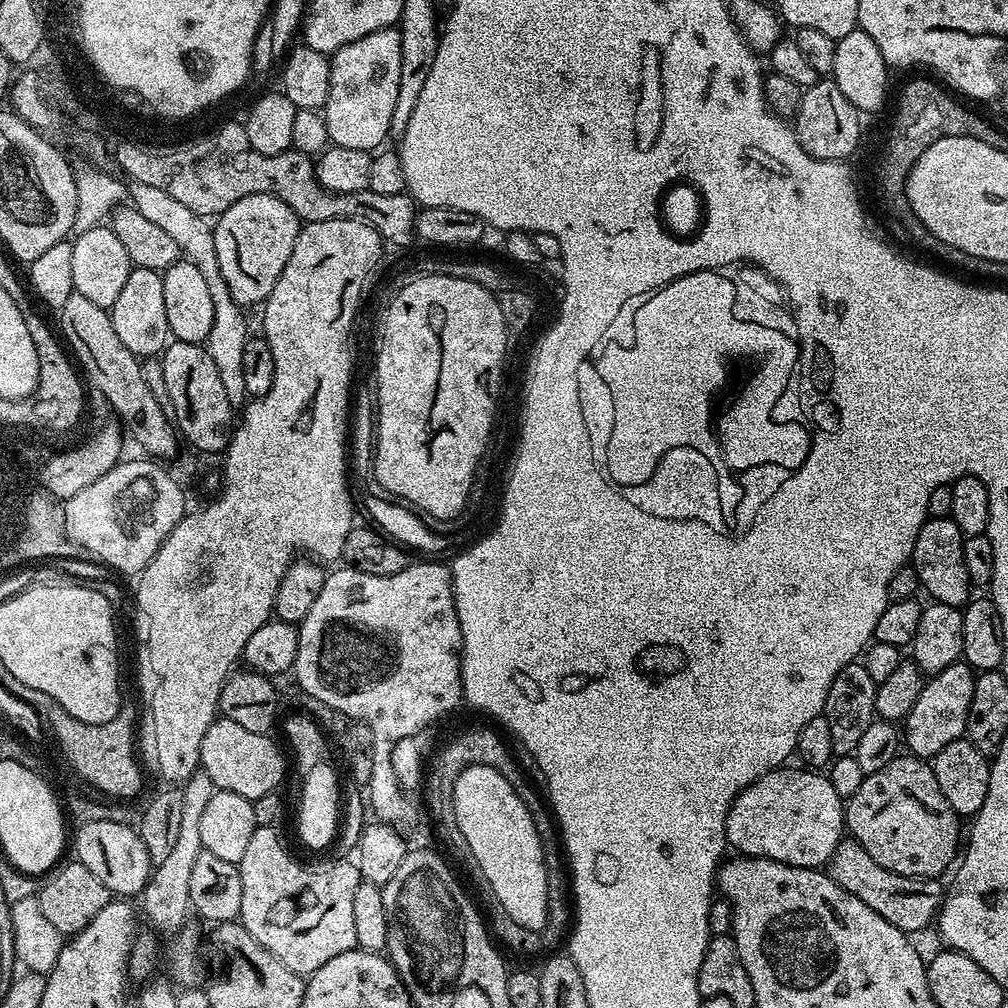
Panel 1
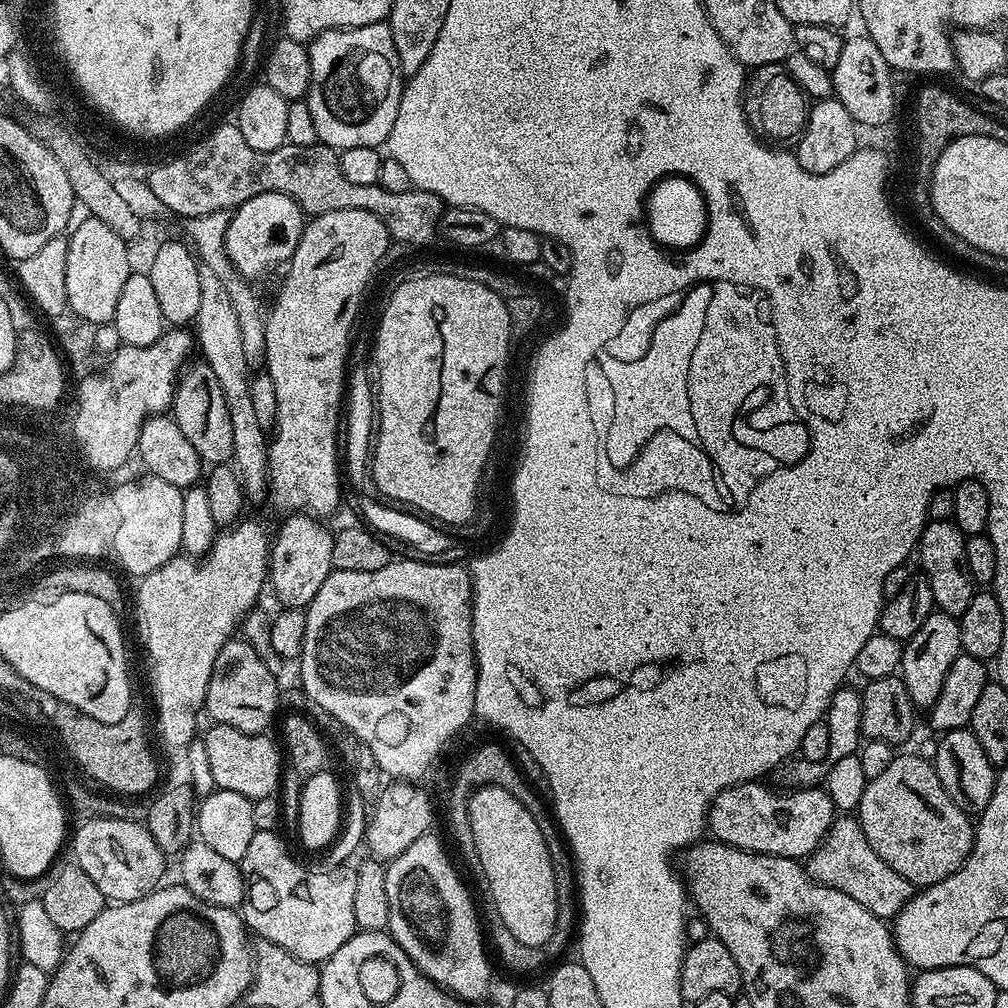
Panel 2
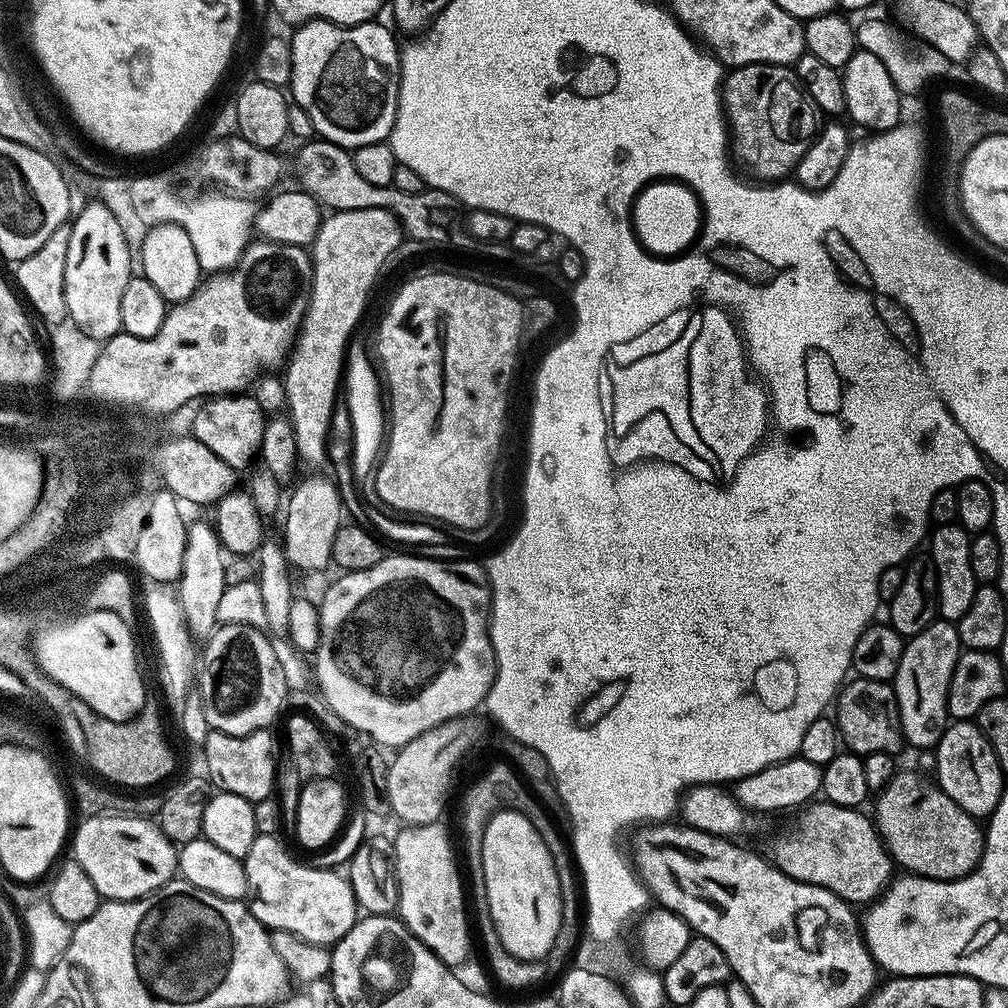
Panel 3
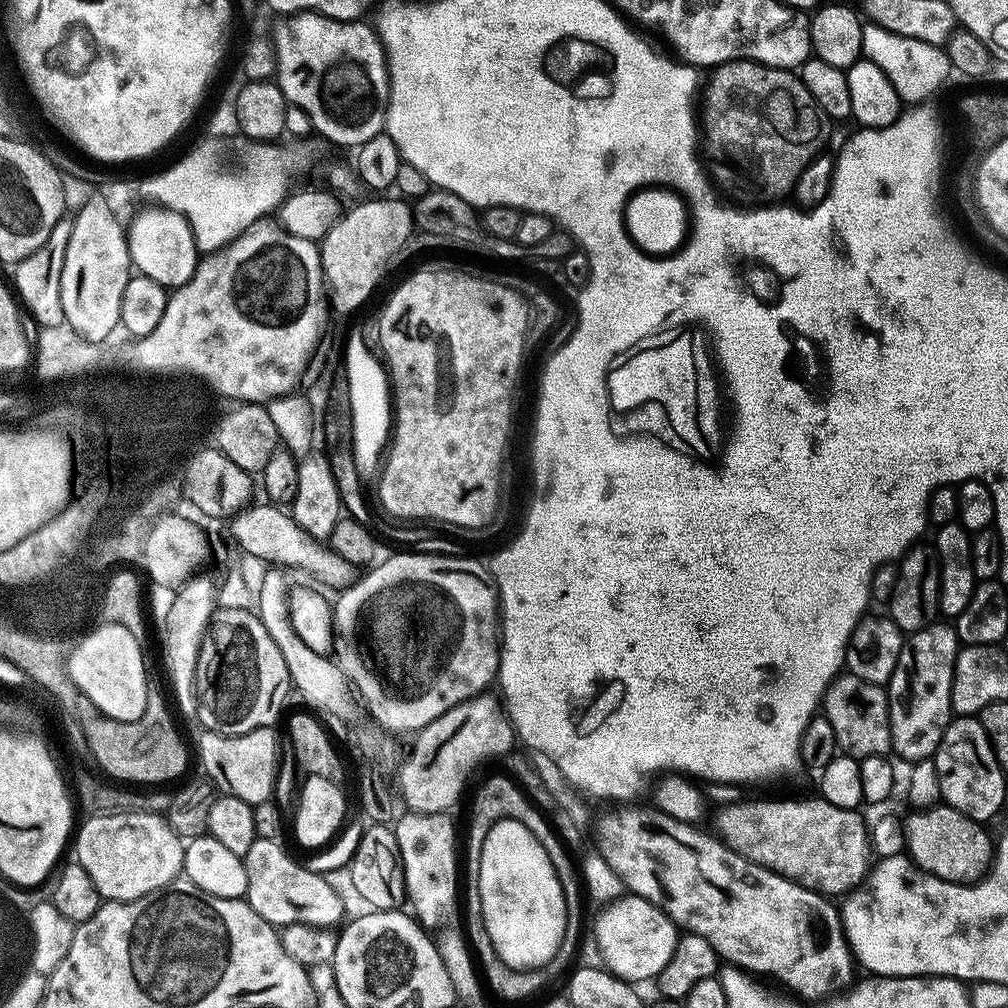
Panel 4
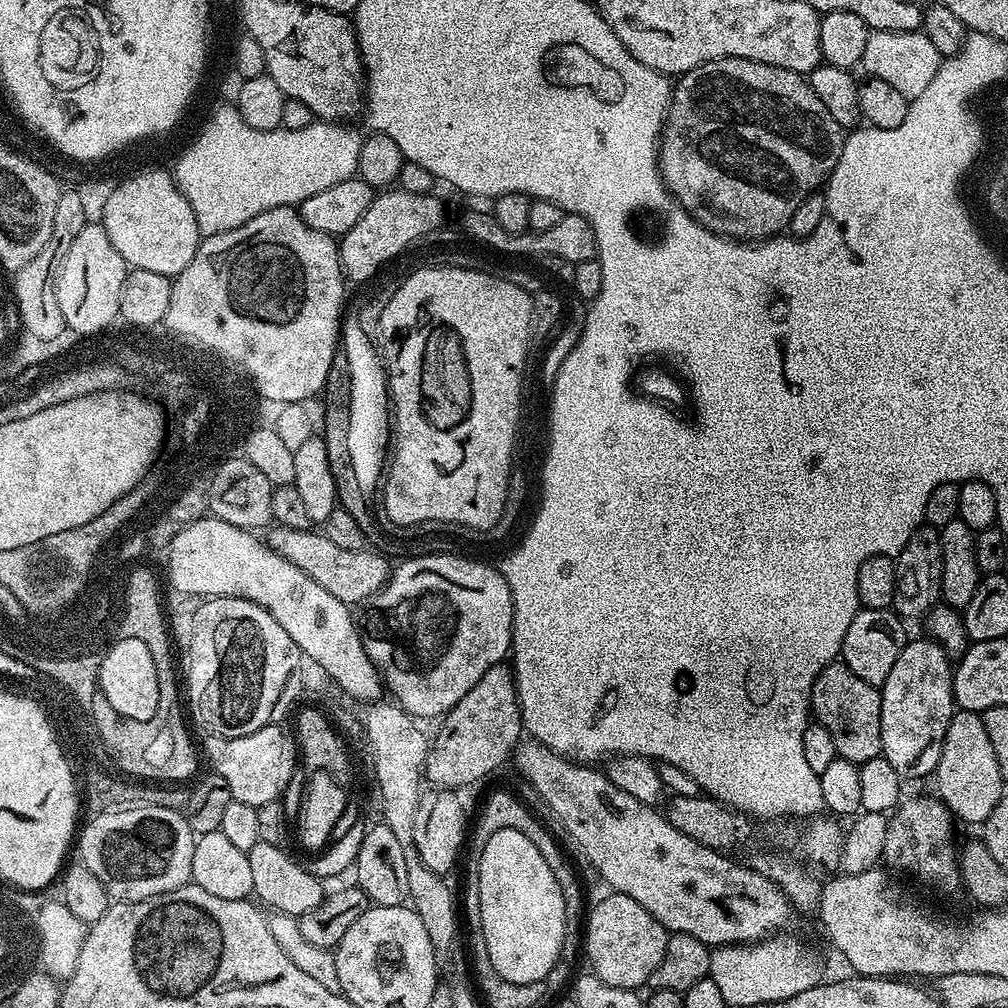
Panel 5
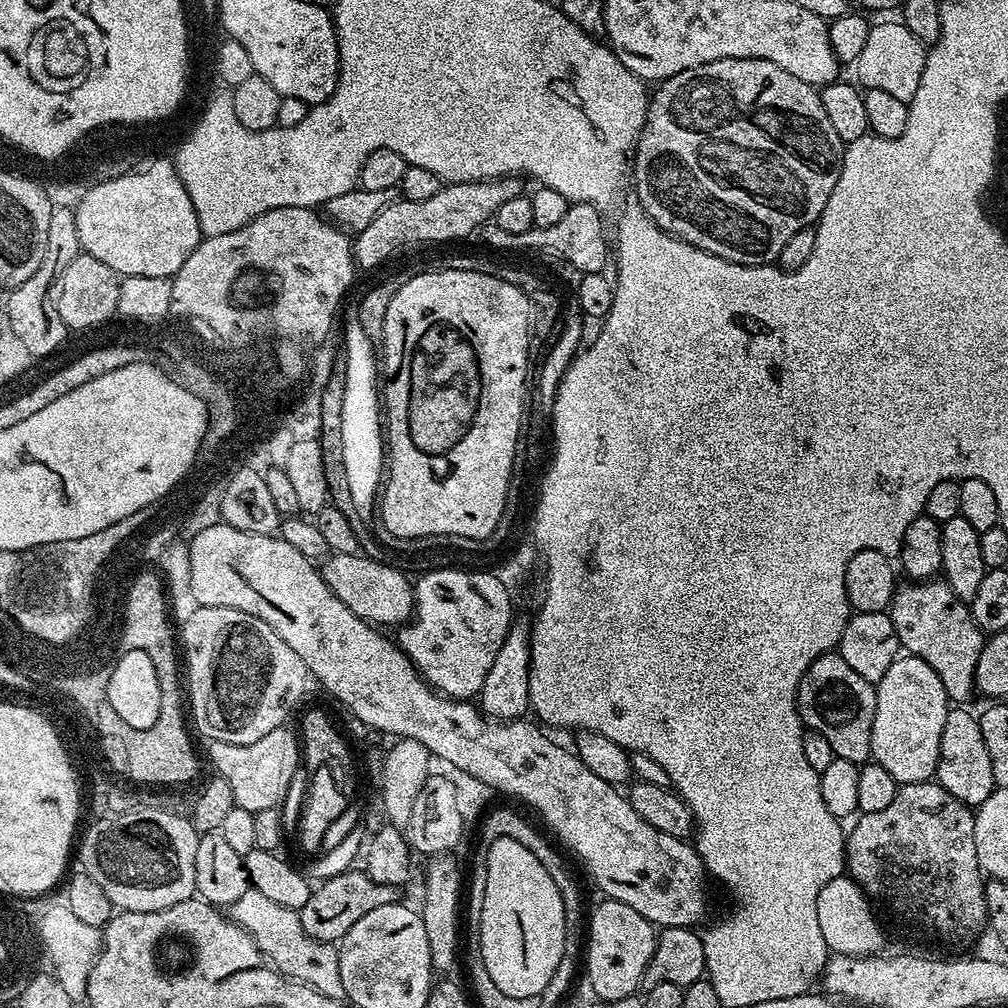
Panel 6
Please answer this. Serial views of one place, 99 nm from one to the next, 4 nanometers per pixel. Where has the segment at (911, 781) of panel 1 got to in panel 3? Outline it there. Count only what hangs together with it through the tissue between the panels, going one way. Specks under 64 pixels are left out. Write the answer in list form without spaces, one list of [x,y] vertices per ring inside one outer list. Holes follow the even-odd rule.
[[[897,771],[887,786],[875,797],[874,823],[889,856],[905,873],[925,876],[931,880],[960,880],[969,876],[980,865],[984,853],[985,829],[978,825],[977,817],[966,814],[935,783],[920,784],[916,788],[916,776],[912,772]]]

